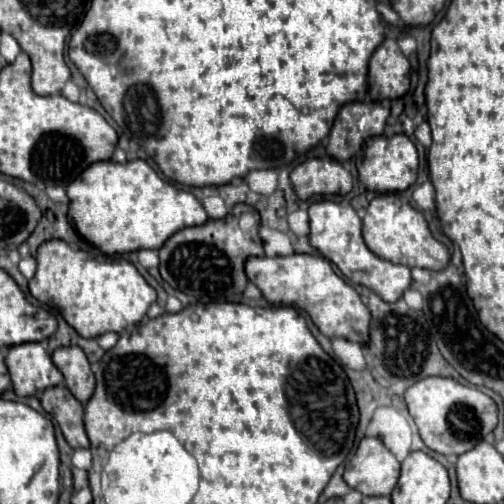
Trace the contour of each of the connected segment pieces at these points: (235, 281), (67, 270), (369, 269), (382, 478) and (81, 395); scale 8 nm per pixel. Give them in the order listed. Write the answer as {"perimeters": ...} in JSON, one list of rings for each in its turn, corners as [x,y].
{"perimeters":[[[[238,204],[234,206],[226,218],[220,220],[208,220],[202,226],[182,228],[176,234],[172,234],[160,248],[160,276],[176,290],[182,290],[184,294],[196,296],[198,300],[210,300],[210,302],[234,302],[238,300],[248,284],[248,278],[244,274],[244,262],[250,256],[264,256],[262,242],[258,238],[258,226],[244,232],[238,226],[238,218],[244,212],[252,212],[256,216],[256,210],[252,206]]],[[[48,240],[40,244],[38,254],[38,270],[30,280],[30,294],[50,308],[58,308],[62,318],[84,338],[96,338],[106,332],[122,332],[126,326],[140,322],[146,316],[146,310],[152,302],[156,302],[156,290],[146,284],[140,272],[128,260],[100,260],[96,254],[86,250],[74,250],[64,240]]],[[[324,200],[324,202],[314,202],[308,208],[308,214],[310,214],[310,236],[308,236],[310,244],[324,258],[334,262],[350,282],[362,284],[362,286],[374,290],[382,300],[388,300],[388,302],[398,300],[404,294],[404,290],[412,282],[410,268],[386,262],[366,248],[366,244],[362,240],[362,232],[360,232],[362,222],[352,206],[342,206],[338,202]]],[[[366,436],[360,440],[354,458],[346,464],[344,482],[364,496],[390,496],[392,488],[398,482],[398,470],[400,470],[400,462],[394,458],[394,454],[378,438]]],[[[78,346],[58,348],[52,354],[52,362],[62,372],[64,384],[74,394],[74,398],[86,404],[94,392],[94,374],[86,354]]]]}

